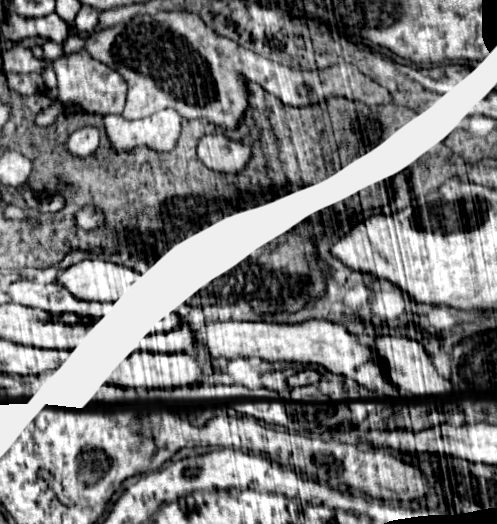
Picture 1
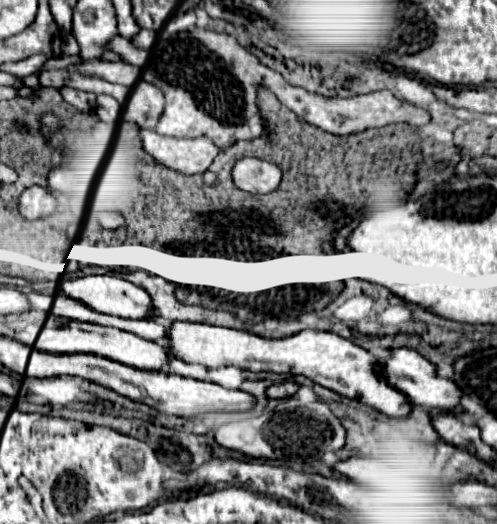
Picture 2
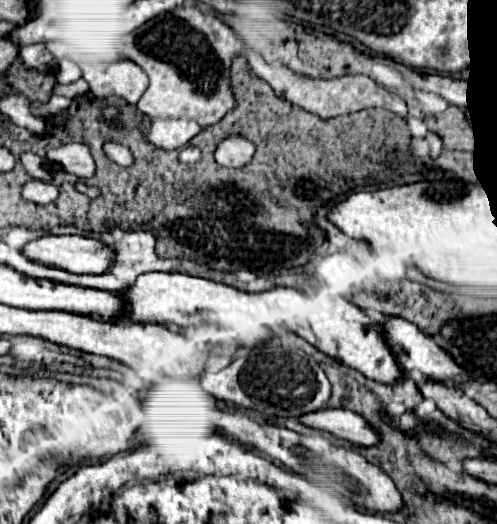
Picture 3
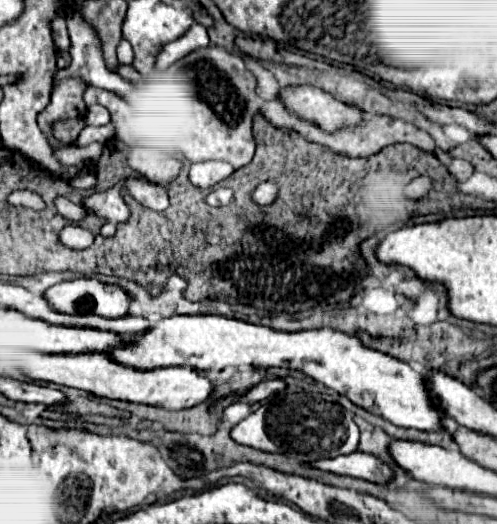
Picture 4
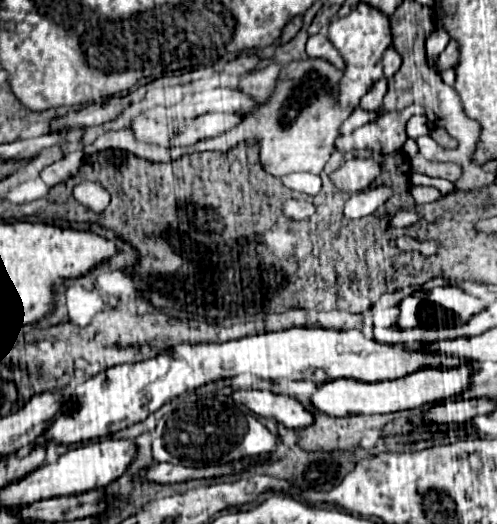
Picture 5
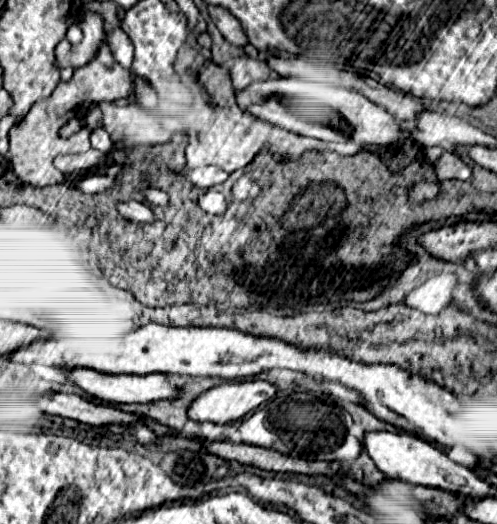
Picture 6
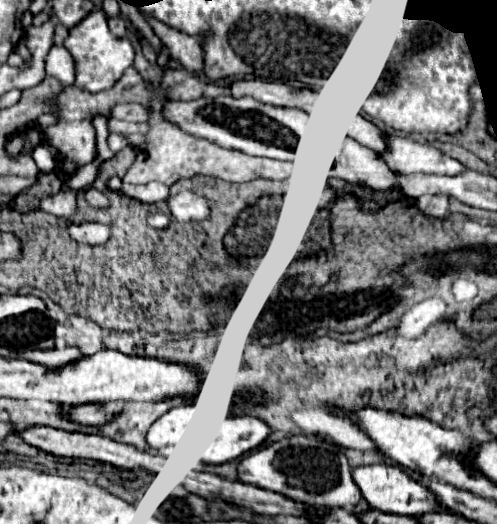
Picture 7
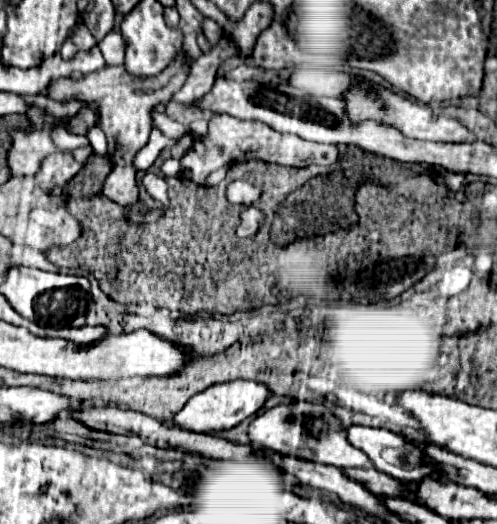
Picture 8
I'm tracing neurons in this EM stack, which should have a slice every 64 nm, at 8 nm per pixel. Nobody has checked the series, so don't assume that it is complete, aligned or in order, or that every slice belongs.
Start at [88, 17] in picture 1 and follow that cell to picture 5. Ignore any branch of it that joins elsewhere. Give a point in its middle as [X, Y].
[392, 59]

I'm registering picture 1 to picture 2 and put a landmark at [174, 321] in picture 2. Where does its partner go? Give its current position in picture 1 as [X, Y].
[185, 327]

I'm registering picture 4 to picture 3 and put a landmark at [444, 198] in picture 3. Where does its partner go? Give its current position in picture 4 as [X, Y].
[476, 230]

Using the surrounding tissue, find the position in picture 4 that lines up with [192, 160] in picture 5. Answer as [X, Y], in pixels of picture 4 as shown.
[321, 153]

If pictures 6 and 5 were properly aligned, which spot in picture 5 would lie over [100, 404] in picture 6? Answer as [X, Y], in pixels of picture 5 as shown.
[410, 414]

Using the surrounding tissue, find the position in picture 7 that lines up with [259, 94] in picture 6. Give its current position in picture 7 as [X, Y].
[207, 111]

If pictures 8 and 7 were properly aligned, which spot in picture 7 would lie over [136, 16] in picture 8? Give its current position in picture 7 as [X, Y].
[80, 33]

